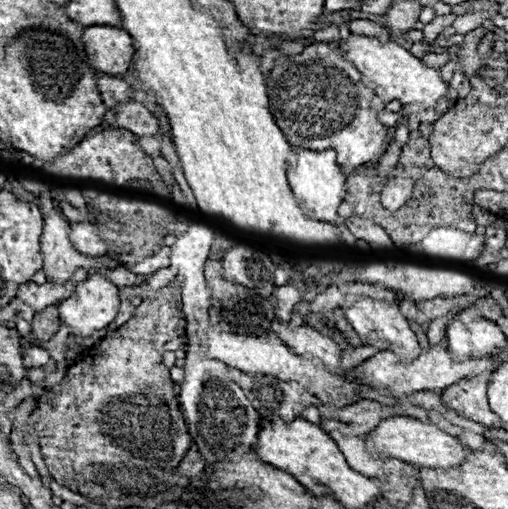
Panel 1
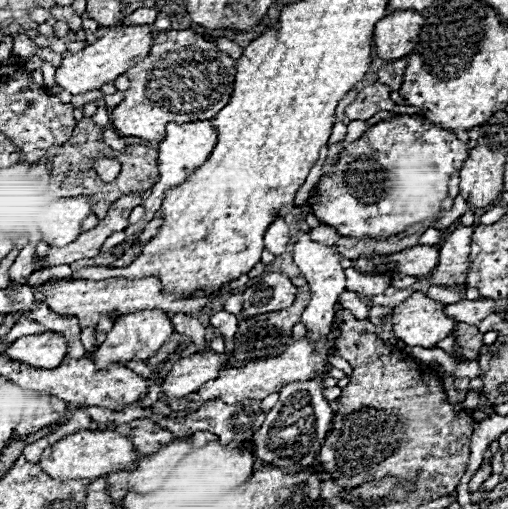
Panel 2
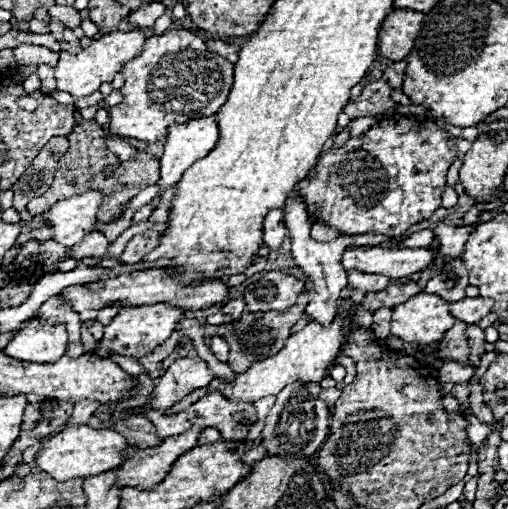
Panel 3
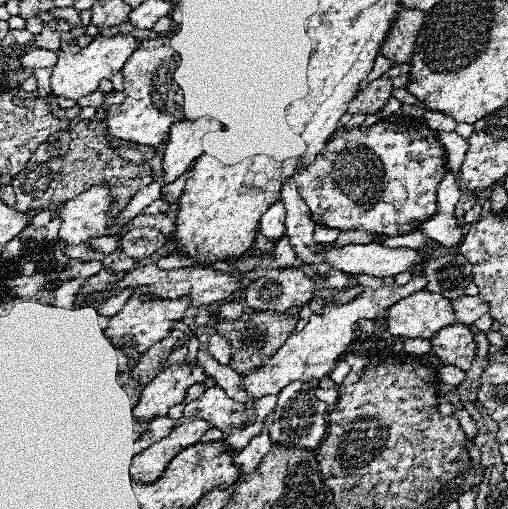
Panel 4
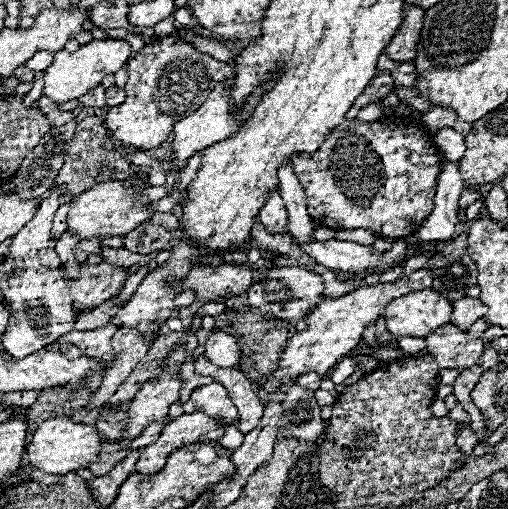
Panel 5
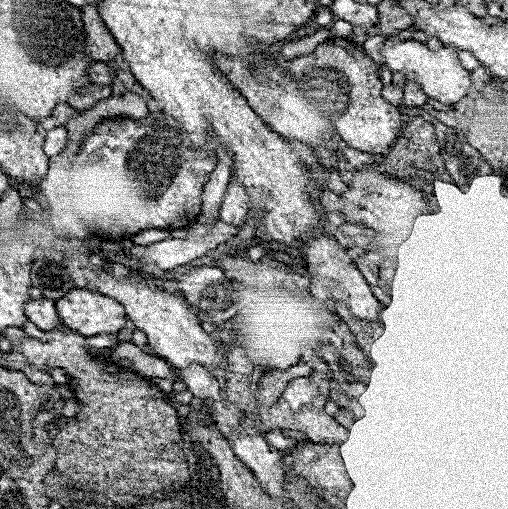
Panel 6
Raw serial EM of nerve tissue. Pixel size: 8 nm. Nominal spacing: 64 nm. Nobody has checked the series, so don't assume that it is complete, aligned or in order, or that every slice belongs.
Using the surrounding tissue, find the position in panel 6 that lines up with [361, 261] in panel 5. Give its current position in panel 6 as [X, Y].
[146, 261]

